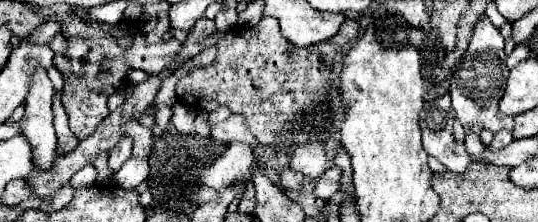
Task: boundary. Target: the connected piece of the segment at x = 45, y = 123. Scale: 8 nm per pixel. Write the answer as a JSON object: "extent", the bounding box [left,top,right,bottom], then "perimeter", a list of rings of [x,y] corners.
{"extent":[20,67,56,171],"perimeter":[[[36,67],[36,71],[30,77],[30,91],[24,101],[24,117],[20,119],[20,135],[24,135],[32,147],[32,163],[40,171],[50,171],[56,161],[56,133],[52,125],[52,95],[54,87],[52,81],[48,79],[46,69]]]}

